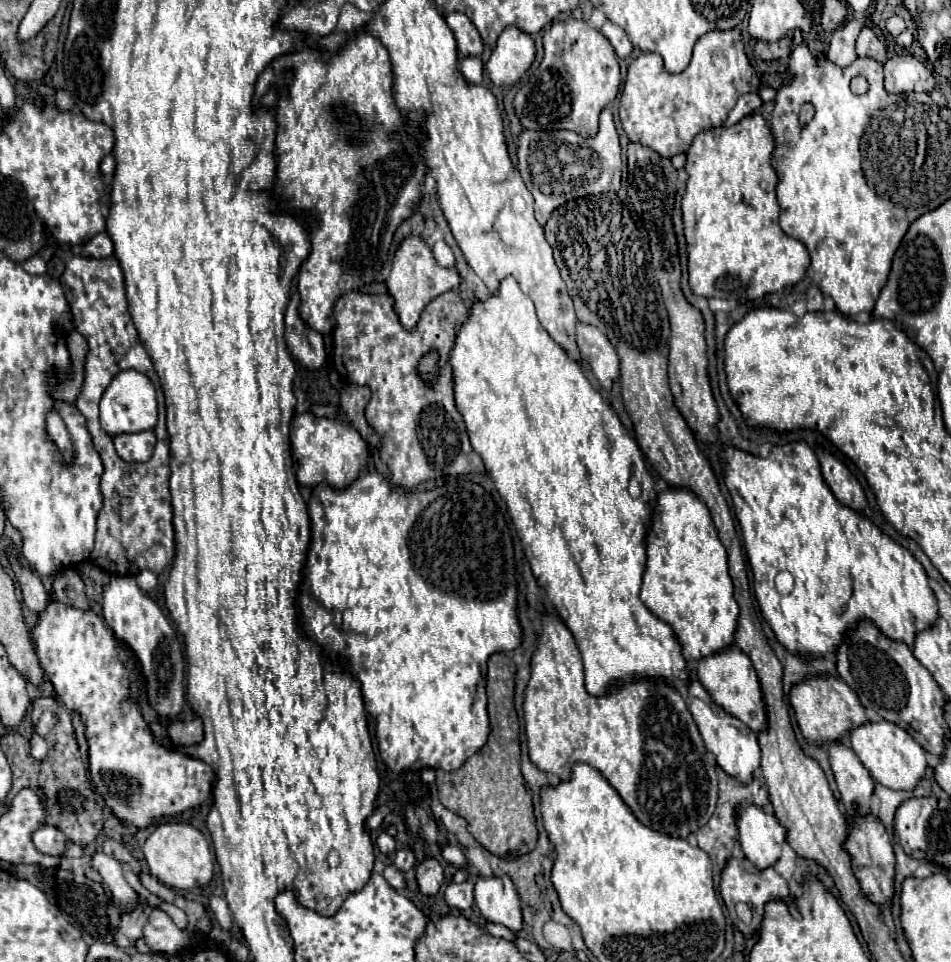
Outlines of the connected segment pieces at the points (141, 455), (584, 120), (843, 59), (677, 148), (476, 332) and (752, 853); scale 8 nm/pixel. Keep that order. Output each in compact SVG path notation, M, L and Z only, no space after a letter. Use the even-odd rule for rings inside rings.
M154 431L122 434L113 439L117 454L125 462L145 462L152 455L157 442Z
M556 20L544 32L544 60L514 98L516 116L526 130L574 130L592 136L598 116L620 90L618 56L610 40L584 20Z
M848 20L842 28L838 28L832 34L832 40L830 40L828 52L826 52L830 62L834 62L838 66L848 66L858 58L854 44L856 44L856 34L860 32L860 26L864 26L860 20Z
M738 28L712 30L696 42L694 56L680 74L670 74L660 54L640 54L628 68L620 98L620 120L630 140L672 158L686 152L696 134L720 128L742 94L758 90L760 78L746 56L742 32Z
M506 276L504 280L500 280L496 292L490 294L486 300L476 298L472 302L472 306L468 308L466 320L460 326L456 326L456 340L454 340L454 346L450 350L448 362L450 362L452 374L454 374L456 408L464 416L466 432L470 436L472 448L484 460L486 470L488 470L490 478L494 480L494 486L498 488L502 500L508 506L508 512L512 516L516 532L520 536L524 554L532 566L532 572L534 572L538 584L546 590L548 600L554 604L558 616L566 622L566 626L574 634L574 640L580 648L587 692L594 694L594 696L600 696L608 690L608 686L612 682L628 682L628 680L636 680L636 678L644 678L644 676L666 678L670 682L674 678L680 678L684 684L688 684L688 666L686 666L684 656L680 654L680 644L676 642L672 628L666 622L662 622L660 618L656 618L640 600L640 586L642 586L642 576L644 576L644 568L646 568L644 538L648 532L648 518L652 516L652 510L656 508L656 492L654 492L652 476L646 470L644 454L638 448L638 444L630 438L628 430L622 426L622 422L616 416L616 412L612 410L612 406L604 400L604 396L596 390L592 380L584 374L578 360L572 360L568 356L568 352L542 328L542 324L536 316L536 310L534 310L534 302L520 290L518 282L512 276ZM632 476L636 476L640 486L642 486L640 498L632 498L628 494L628 482Z
M748 804L736 812L738 840L746 858L756 866L772 866L780 858L780 848L786 838L784 828L772 814Z

